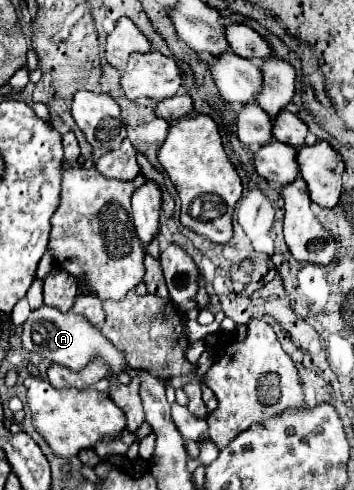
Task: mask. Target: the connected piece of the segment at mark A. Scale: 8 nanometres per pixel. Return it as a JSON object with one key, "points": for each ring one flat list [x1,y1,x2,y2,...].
{"points":[[40,306,38,310,30,312,28,320,24,322,22,346,28,352,36,352,42,358,52,360,54,364,70,368,72,372,80,372,92,360,100,358,108,366,106,380,110,382,110,386,118,384,116,376,122,374,124,368,128,366,128,360,124,358,124,352,116,350,116,346,112,346,112,342,108,342,108,338,104,338,100,328,96,328,88,322,88,318,84,318,82,314,74,314,74,312,60,312,60,310,54,310,50,306]]}

